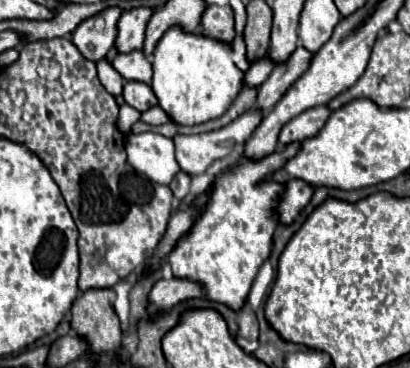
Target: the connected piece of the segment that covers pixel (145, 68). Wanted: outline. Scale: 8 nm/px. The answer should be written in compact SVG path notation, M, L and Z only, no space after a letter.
M132 51L132 53L118 53L112 61L114 69L128 81L144 81L150 83L152 79L152 65L146 59L144 51Z

